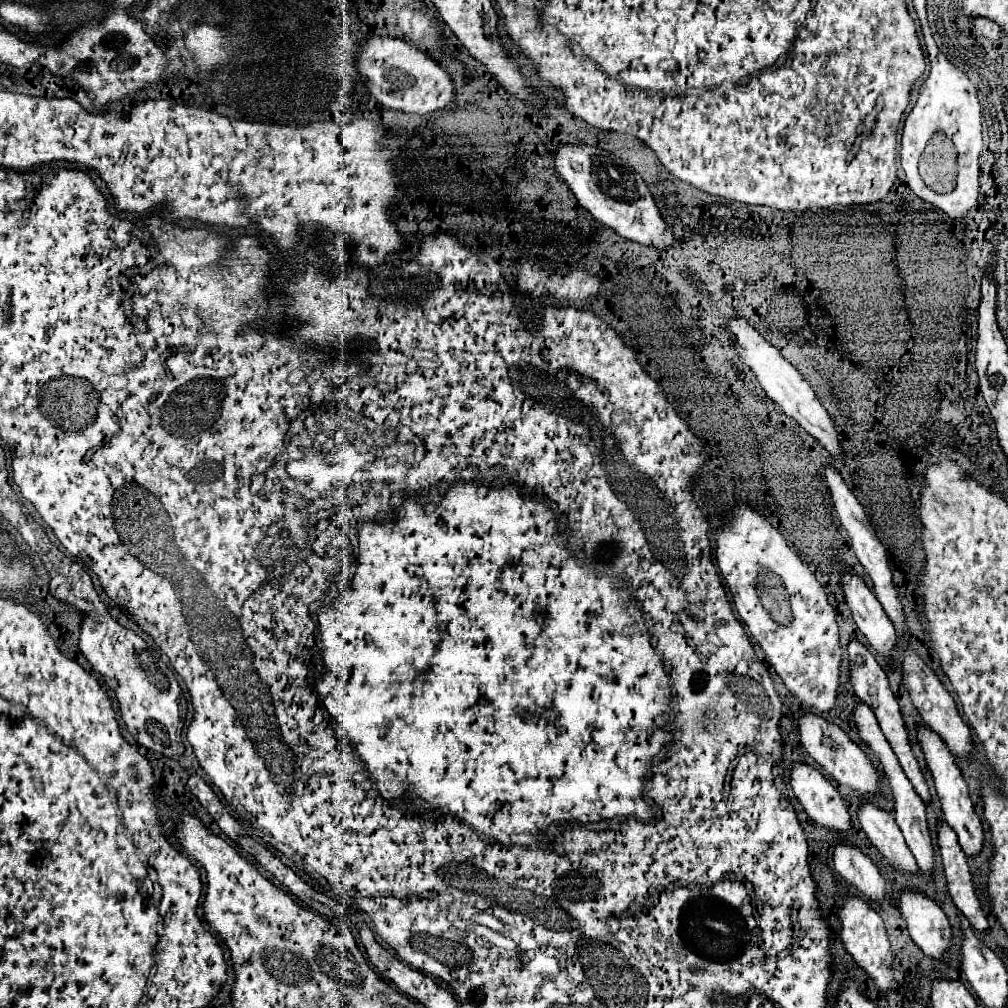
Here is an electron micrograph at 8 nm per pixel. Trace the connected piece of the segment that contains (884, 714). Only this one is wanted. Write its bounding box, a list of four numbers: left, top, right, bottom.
[847,639,931,805]

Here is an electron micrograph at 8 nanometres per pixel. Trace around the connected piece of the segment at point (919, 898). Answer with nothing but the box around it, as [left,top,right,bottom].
[899,891,953,961]

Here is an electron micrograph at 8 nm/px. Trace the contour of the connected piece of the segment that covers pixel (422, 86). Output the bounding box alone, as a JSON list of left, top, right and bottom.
[357,37,455,115]

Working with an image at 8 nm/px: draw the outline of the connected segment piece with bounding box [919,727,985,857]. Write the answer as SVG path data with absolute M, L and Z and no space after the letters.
M919 727L919 743L921 743L921 749L925 753L927 767L933 773L935 787L937 787L937 793L939 793L939 799L941 799L941 805L943 805L943 813L945 813L947 825L957 833L959 843L961 843L961 847L965 851L965 855L967 857L977 857L981 853L981 849L983 849L985 835L983 835L981 821L979 821L979 817L977 817L977 813L973 809L973 801L969 797L967 783L965 783L961 771L955 765L955 757L945 747L945 743L941 741L941 737L937 733L933 733L929 727Z

